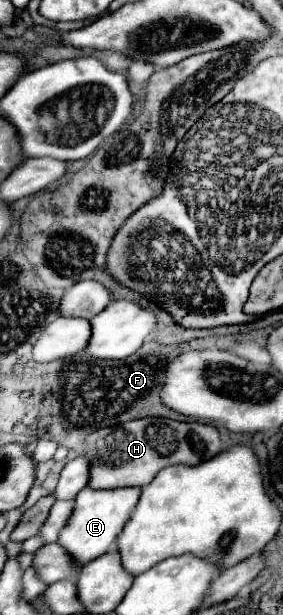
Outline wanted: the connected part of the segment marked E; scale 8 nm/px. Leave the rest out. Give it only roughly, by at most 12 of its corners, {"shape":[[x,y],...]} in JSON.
{"shape":[[84,487],[60,531],[76,565],[104,555],[140,489]]}

